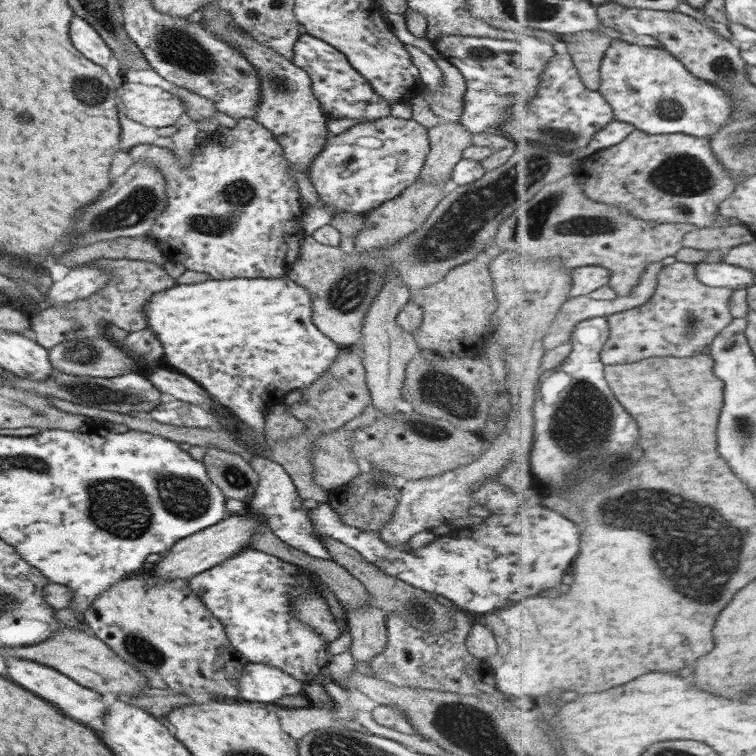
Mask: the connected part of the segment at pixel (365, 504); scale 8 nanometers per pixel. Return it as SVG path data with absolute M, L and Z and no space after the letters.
M371 467L370 472L361 472L345 486L330 489L326 497L327 504L342 517L342 523L358 531L380 532L394 515L401 488L396 485L392 473Z

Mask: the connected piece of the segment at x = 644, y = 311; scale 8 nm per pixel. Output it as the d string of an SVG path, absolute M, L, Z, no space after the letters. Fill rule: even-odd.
M676 262L671 265L665 266L660 271L659 276L659 285L657 288L657 293L644 305L638 308L634 308L628 311L622 311L619 314L610 315L610 324L613 332L611 333L611 337L609 341L606 343L605 349L603 350L602 356L603 361L607 365L627 365L634 362L641 362L642 360L646 360L648 358L656 358L656 357L692 357L703 354L704 348L706 346L711 346L714 341L717 340L719 335L725 330L727 326L730 326L735 316L731 310L731 300L733 300L733 294L735 294L736 289L727 287L727 286L708 286L706 283L703 283L701 279L695 275L695 266L691 263L687 262Z

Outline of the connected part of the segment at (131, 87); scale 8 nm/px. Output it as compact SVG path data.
M123 80L120 85L121 117L158 129L178 124L185 116L184 102L158 86Z

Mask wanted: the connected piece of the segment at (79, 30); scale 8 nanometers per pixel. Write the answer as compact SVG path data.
M78 16L70 24L70 38L74 48L78 48L86 58L90 58L90 61L102 68L105 68L113 57L109 46L94 27Z

